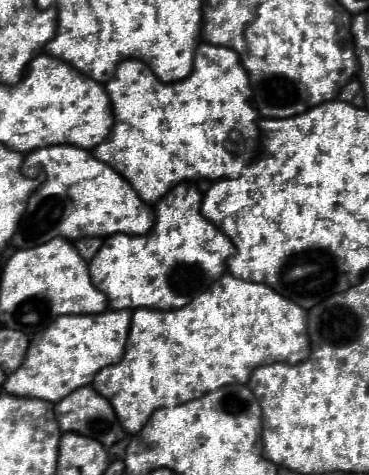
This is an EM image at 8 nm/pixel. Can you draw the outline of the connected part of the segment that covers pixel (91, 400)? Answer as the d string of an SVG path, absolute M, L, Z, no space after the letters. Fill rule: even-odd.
M90 385L80 387L74 393L70 393L68 397L64 397L62 401L58 401L54 405L54 417L56 417L62 433L74 431L74 433L80 433L80 435L98 439L104 447L110 447L112 443L116 443L116 441L120 441L124 437L124 429L116 421L116 415L114 415L112 405L104 397L100 397Z

